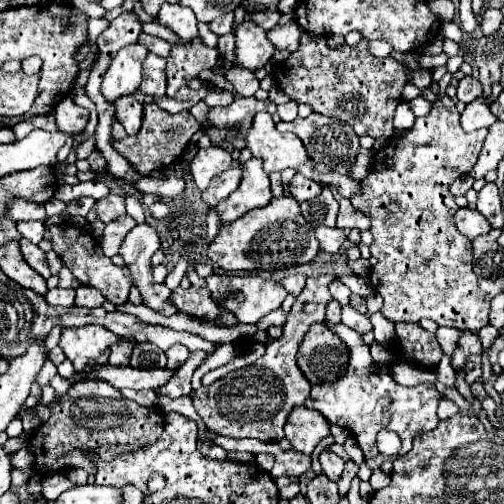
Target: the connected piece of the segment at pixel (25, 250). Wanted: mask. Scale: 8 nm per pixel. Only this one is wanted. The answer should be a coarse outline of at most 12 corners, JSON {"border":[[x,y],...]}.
{"border":[[29,239],[19,241],[25,261],[45,279],[51,277],[45,253]]}

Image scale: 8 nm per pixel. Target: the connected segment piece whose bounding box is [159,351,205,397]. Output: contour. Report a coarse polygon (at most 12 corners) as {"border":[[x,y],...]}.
{"border":[[195,351],[159,389],[169,397],[189,395],[191,375],[205,361],[203,351]]}

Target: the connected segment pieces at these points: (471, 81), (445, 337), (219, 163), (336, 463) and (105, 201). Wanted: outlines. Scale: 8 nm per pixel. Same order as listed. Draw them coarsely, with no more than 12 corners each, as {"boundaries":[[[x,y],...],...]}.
{"boundaries":[[[473,75],[459,81],[457,99],[471,103],[479,97],[479,81]],[[439,327],[435,335],[447,355],[457,345],[461,331]],[[223,147],[199,149],[191,161],[195,185],[209,181],[233,163]],[[331,453],[321,455],[321,471],[339,483],[345,461]],[[117,195],[95,201],[97,219],[111,223],[125,213],[125,199]]]}

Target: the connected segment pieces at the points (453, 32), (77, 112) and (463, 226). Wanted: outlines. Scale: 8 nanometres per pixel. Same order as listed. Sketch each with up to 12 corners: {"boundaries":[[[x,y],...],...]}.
{"boundaries":[[[442,22],[439,34],[461,43],[463,34],[454,22]],[[69,97],[55,107],[63,133],[85,129],[89,111]],[[459,209],[455,225],[473,241],[491,231],[491,225],[477,209]]]}

